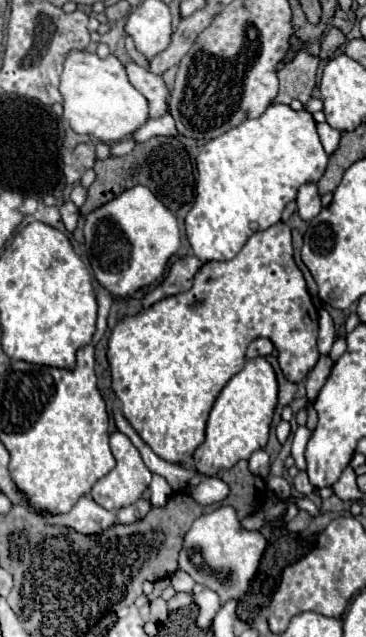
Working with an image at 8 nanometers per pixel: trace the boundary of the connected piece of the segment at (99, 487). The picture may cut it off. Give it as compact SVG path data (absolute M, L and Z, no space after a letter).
M122 432L110 434L110 448L112 448L112 454L114 454L114 460L116 460L116 468L94 484L92 498L94 498L96 504L100 504L106 510L118 510L122 506L134 504L144 494L144 490L150 484L152 472L144 466L140 452L136 450L136 446L130 442L130 438L126 434L122 434Z

